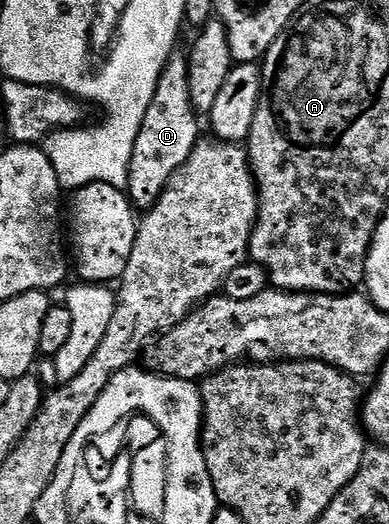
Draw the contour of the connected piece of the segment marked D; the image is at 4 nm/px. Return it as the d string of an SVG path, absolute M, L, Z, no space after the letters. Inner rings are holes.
M175 54L167 61L167 67L161 74L157 90L146 108L147 113L142 113L141 130L133 146L133 158L126 186L132 205L139 210L152 208L159 201L159 195L167 189L167 184L175 177L176 170L190 158L195 145L201 139L200 117L189 98L189 70L186 55Z

